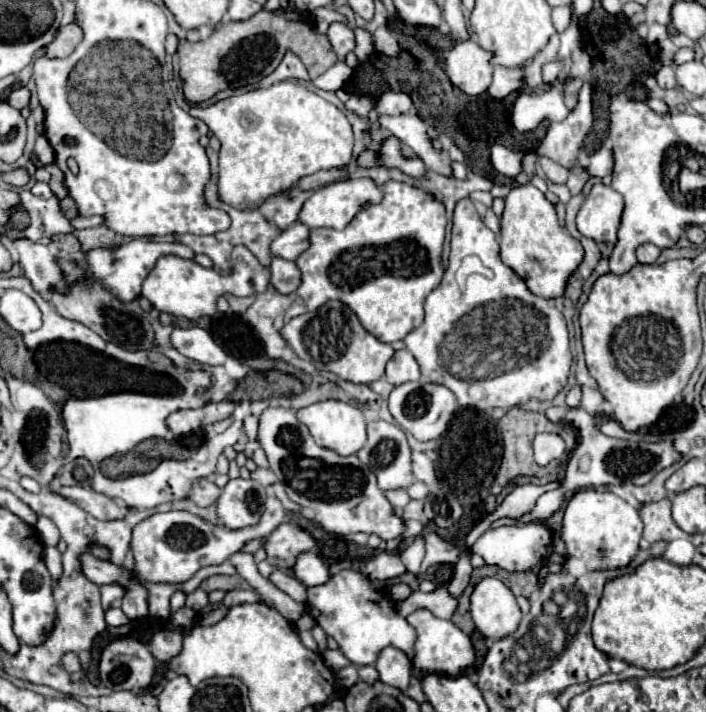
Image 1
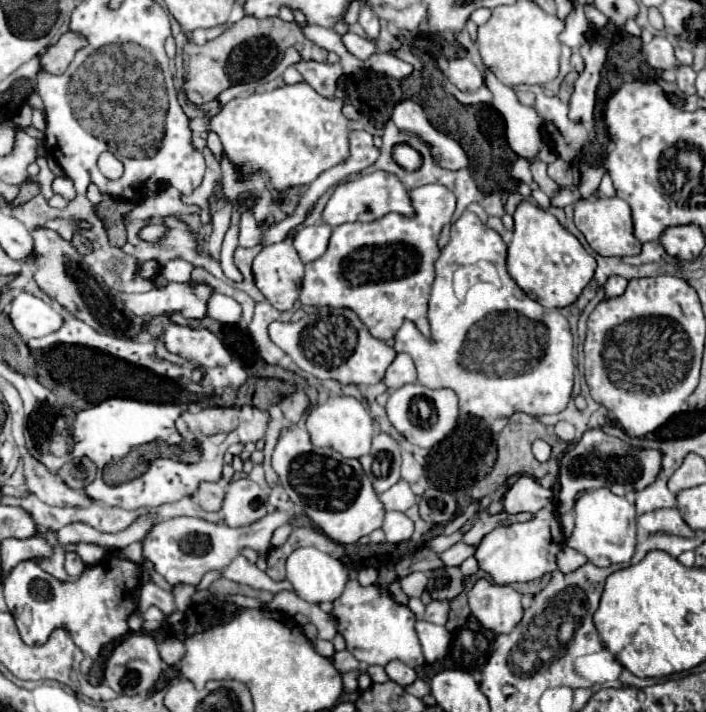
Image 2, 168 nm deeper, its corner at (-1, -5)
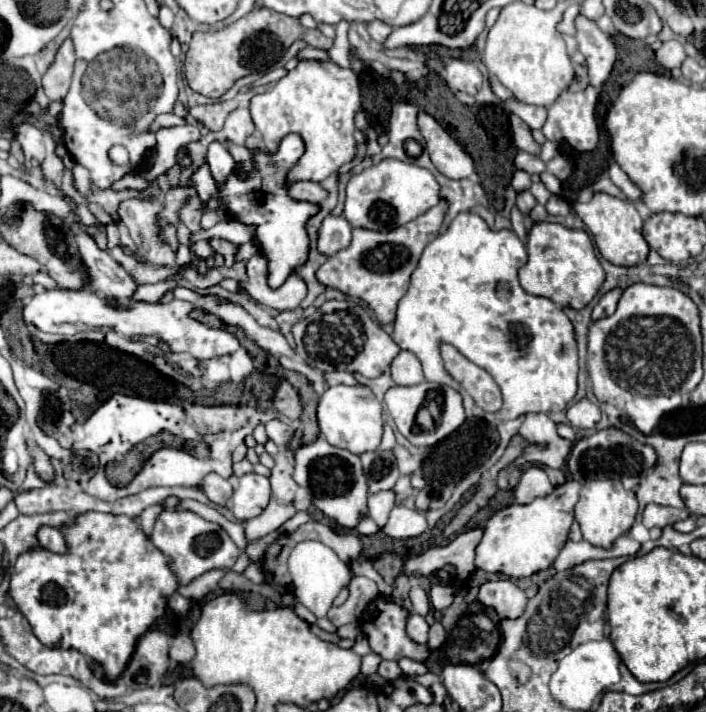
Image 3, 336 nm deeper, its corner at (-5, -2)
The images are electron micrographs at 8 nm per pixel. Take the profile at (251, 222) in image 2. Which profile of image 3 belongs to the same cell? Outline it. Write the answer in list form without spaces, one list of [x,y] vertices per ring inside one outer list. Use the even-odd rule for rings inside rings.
[[[213,238],[213,240],[211,240],[211,246],[213,246],[215,252],[219,252],[219,254],[225,258],[225,266],[231,267],[235,264],[237,250],[239,250],[237,244],[233,244],[233,242],[229,242],[229,240],[217,240],[217,238]]]

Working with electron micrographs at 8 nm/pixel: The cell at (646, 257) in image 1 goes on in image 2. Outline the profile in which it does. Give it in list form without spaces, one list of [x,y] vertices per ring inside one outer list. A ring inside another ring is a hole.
[[[599,197],[599,199],[579,199],[573,203],[575,225],[585,235],[589,247],[603,257],[627,257],[639,255],[641,241],[633,235],[633,219],[629,205],[619,197]]]

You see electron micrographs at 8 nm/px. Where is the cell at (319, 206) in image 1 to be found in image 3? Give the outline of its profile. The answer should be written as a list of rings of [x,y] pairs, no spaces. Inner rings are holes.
[[[383,160],[375,168],[367,168],[361,174],[353,174],[347,182],[345,192],[347,198],[343,218],[351,226],[371,230],[389,230],[407,224],[409,220],[415,220],[439,202],[439,188],[433,174],[425,168],[405,164],[399,160]]]

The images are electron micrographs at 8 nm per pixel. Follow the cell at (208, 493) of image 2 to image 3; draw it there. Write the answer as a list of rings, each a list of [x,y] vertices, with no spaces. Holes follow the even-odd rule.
[[[207,474],[205,476],[205,480],[203,480],[203,492],[205,492],[205,496],[213,502],[213,504],[217,504],[217,506],[227,506],[227,502],[229,502],[229,498],[231,498],[231,484],[225,480],[225,478],[221,478],[219,474]]]

